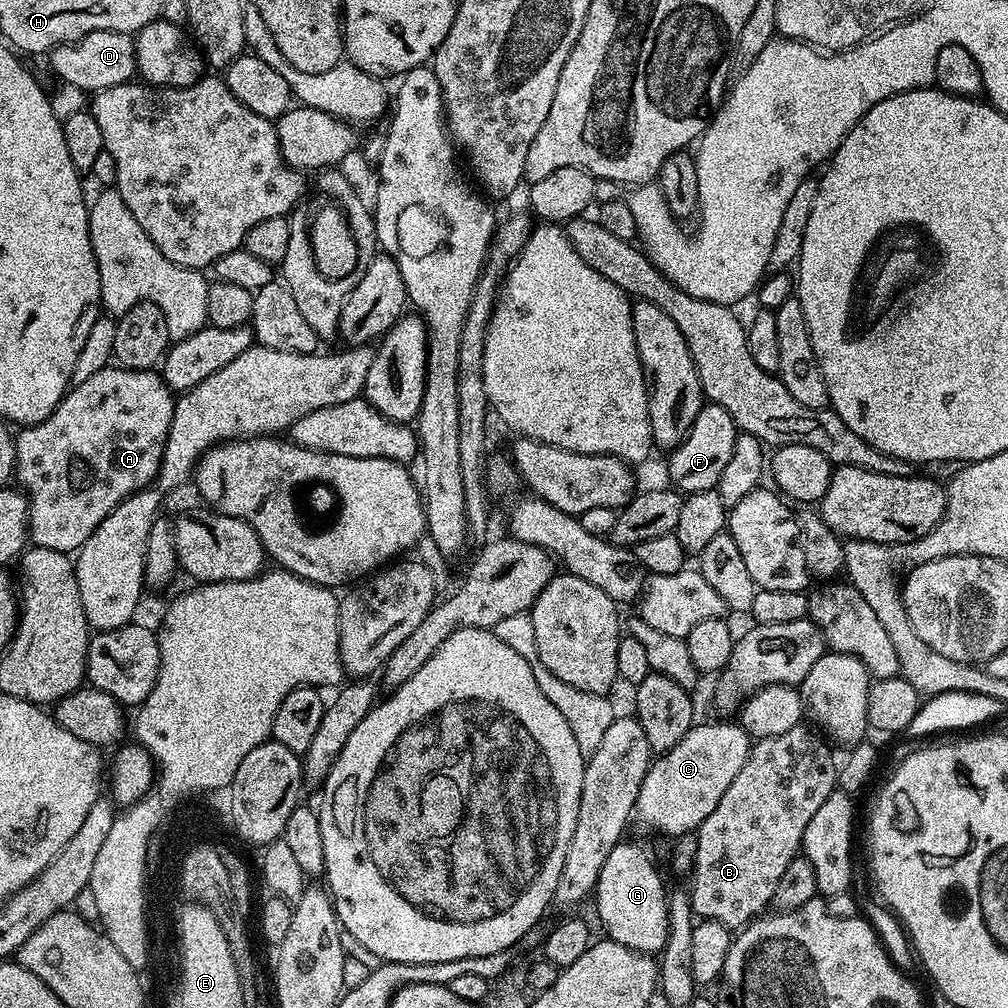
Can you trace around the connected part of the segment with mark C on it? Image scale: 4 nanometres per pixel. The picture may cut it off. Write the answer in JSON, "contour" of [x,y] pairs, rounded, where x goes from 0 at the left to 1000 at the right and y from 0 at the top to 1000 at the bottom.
{"contour":[[[688,717],[687,722],[663,746],[652,749],[647,757],[643,759],[643,767],[633,784],[631,793],[631,805],[629,807],[630,816],[635,816],[643,825],[660,825],[663,829],[682,830],[689,826],[708,808],[708,800],[716,796],[716,788],[720,788],[724,776],[732,772],[732,764],[740,760],[740,752],[744,745],[744,731],[733,717],[726,718],[694,718]]]}

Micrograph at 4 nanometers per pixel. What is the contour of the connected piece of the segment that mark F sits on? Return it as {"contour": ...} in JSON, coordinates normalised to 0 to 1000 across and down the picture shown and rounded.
{"contour":[[[699,400],[679,438],[666,445],[664,452],[667,453],[663,456],[666,483],[679,490],[707,487],[716,474],[716,466],[720,466],[720,458],[724,458],[724,450],[728,450],[731,432],[732,426],[724,411],[716,407],[716,403]]]}

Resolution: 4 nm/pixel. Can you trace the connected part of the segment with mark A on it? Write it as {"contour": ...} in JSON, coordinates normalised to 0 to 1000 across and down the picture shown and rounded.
{"contour":[[[110,361],[97,370],[91,371],[89,375],[77,382],[72,382],[60,397],[58,403],[41,420],[27,422],[15,432],[14,439],[16,444],[24,444],[24,452],[32,452],[32,480],[24,490],[29,493],[29,535],[35,543],[58,546],[59,548],[74,549],[80,541],[85,538],[89,530],[100,520],[101,515],[113,506],[114,502],[120,499],[125,493],[130,492],[133,487],[139,487],[148,483],[157,473],[160,462],[160,452],[164,446],[165,435],[168,431],[169,419],[172,418],[172,403],[175,395],[162,374],[152,366],[145,368],[129,368],[127,365],[120,365]]]}

